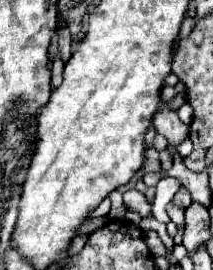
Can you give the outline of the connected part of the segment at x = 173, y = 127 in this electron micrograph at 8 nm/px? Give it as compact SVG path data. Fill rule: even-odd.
M164 87L162 91L162 101L164 105L156 111L154 115L154 127L156 127L156 133L162 133L166 139L168 139L168 153L174 155L176 153L176 147L182 139L188 137L188 125L184 125L180 119L178 119L178 113L170 107L170 101L174 99L174 95L178 93L176 87Z

